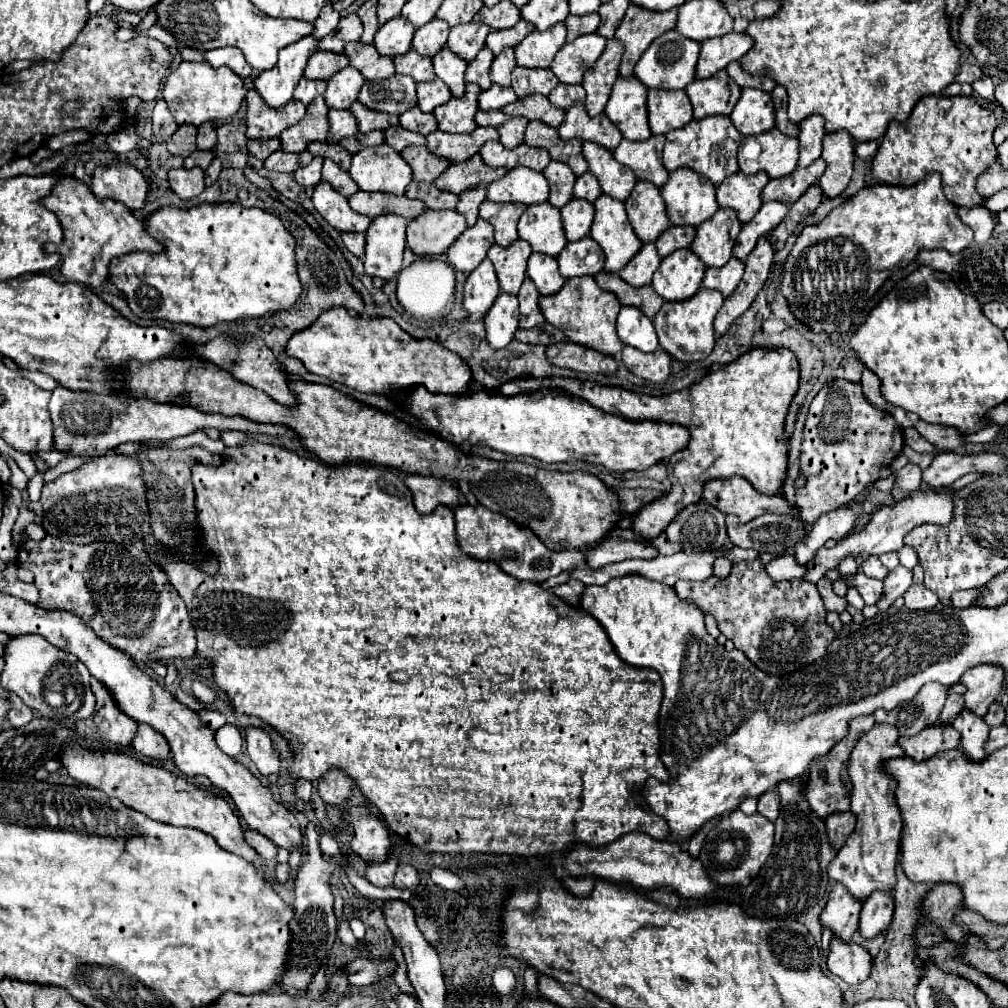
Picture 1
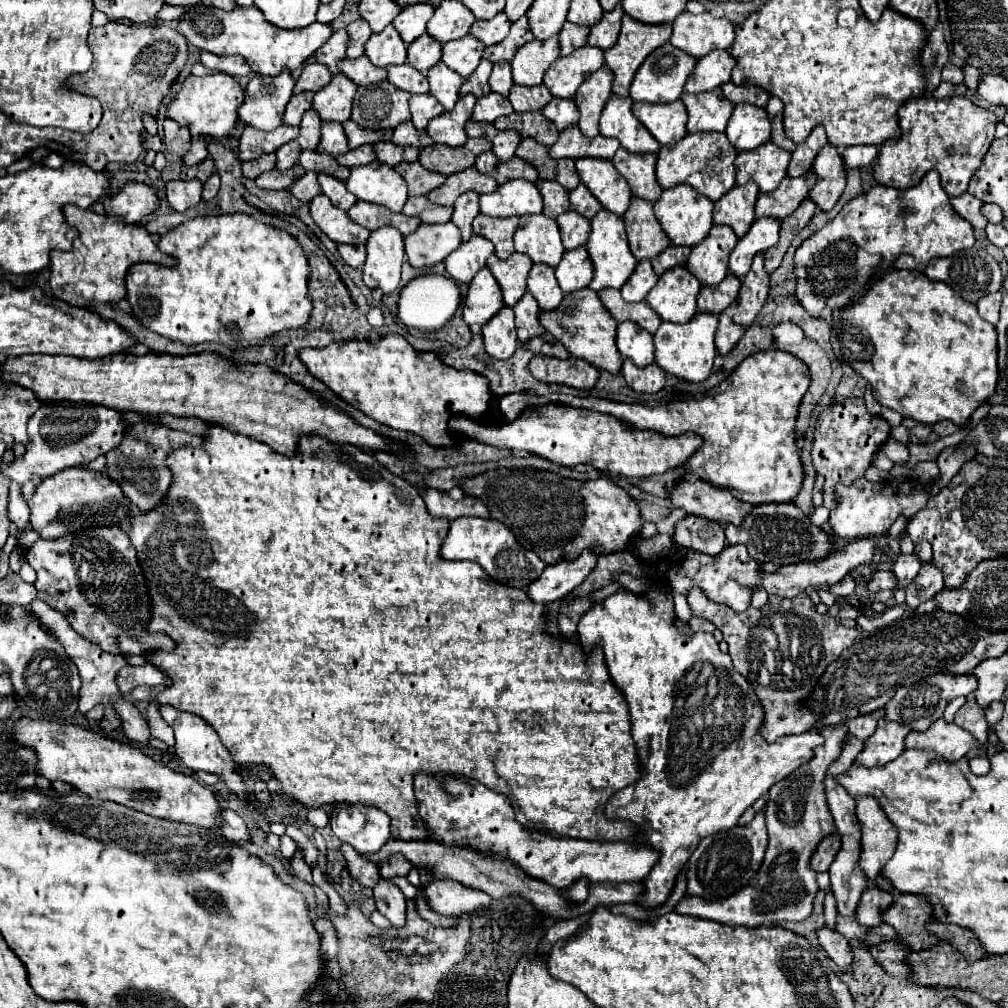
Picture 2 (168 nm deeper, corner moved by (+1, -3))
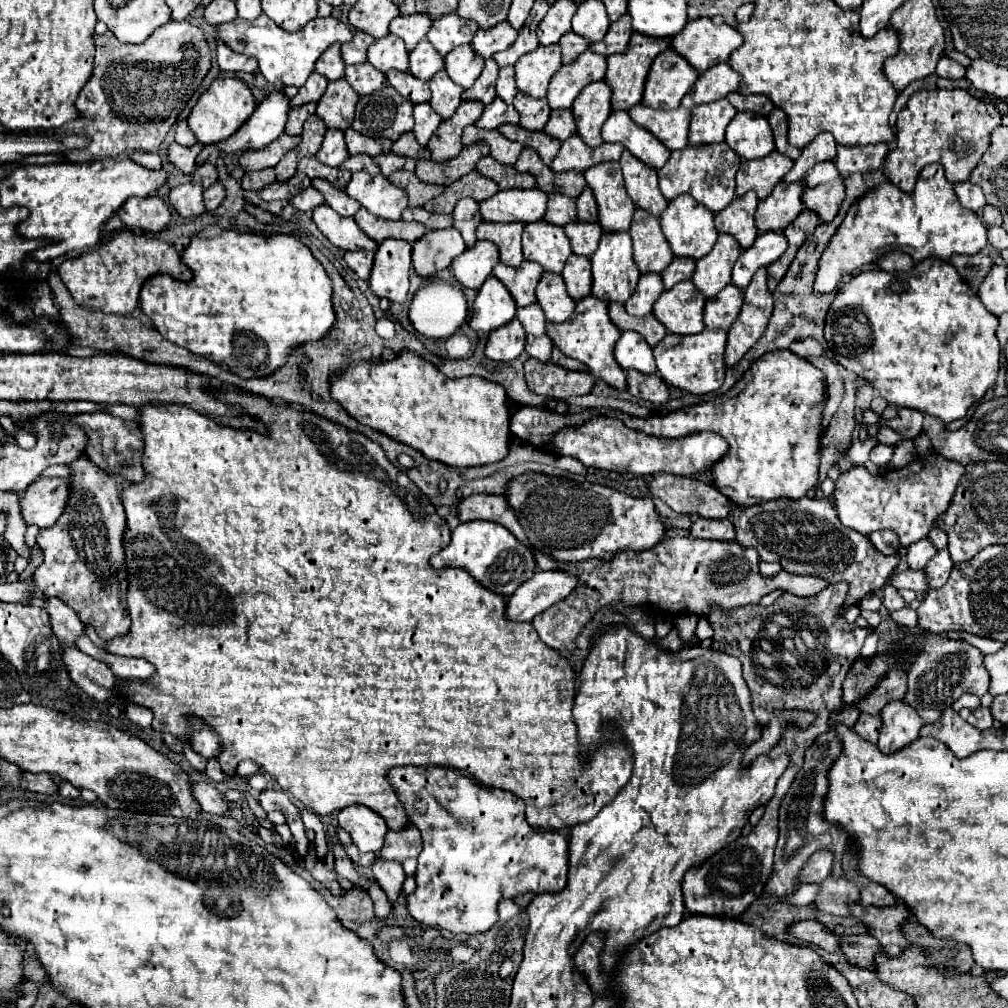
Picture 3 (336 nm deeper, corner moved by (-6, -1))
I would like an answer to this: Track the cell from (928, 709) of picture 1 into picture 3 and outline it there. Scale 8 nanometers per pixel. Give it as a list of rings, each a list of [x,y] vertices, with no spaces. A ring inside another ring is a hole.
[[[919,628],[911,632],[917,636],[917,654],[913,658],[913,666],[909,668],[909,688],[905,694],[905,702],[913,706],[925,722],[935,722],[941,716],[941,710],[949,708],[961,694],[971,692],[975,696],[983,696],[989,690],[989,672],[983,664],[983,652],[971,646],[965,640],[949,640],[937,634],[923,634]]]

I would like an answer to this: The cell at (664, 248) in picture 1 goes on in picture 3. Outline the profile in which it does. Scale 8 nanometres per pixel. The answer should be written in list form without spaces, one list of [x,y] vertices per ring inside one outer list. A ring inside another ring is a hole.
[[[675,258],[675,260],[663,270],[663,274],[661,274],[661,280],[663,280],[665,290],[671,290],[677,282],[691,280],[693,270],[695,270],[695,262],[693,262],[693,260],[689,260],[689,258]]]

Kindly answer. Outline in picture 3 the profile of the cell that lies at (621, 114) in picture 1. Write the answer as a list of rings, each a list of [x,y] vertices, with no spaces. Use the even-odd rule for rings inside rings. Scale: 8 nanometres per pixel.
[[[627,112],[611,114],[601,128],[601,138],[603,142],[623,144],[635,158],[655,170],[663,168],[671,156],[671,152],[665,150],[665,146],[661,146],[661,142],[657,142],[653,134],[641,130],[641,126],[637,126]]]

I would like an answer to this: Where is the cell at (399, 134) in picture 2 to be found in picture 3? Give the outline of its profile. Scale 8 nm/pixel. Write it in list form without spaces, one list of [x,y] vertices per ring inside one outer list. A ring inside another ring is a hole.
[[[409,132],[409,134],[403,134],[403,136],[393,144],[393,148],[391,148],[393,154],[405,156],[405,158],[419,158],[421,150],[423,150],[423,148],[417,146],[417,140],[413,138],[411,132]]]

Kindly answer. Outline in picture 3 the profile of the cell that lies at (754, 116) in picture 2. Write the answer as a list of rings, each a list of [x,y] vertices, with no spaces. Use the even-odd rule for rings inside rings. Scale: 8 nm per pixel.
[[[737,112],[737,116],[727,126],[725,142],[743,160],[765,158],[767,154],[771,154],[775,150],[769,122],[767,122],[767,118],[761,118],[761,114]]]

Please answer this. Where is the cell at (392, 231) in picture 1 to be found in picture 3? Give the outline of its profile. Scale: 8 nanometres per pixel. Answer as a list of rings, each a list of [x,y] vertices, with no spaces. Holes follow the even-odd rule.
[[[385,240],[375,254],[369,288],[377,298],[403,304],[409,290],[411,244],[401,240]]]

